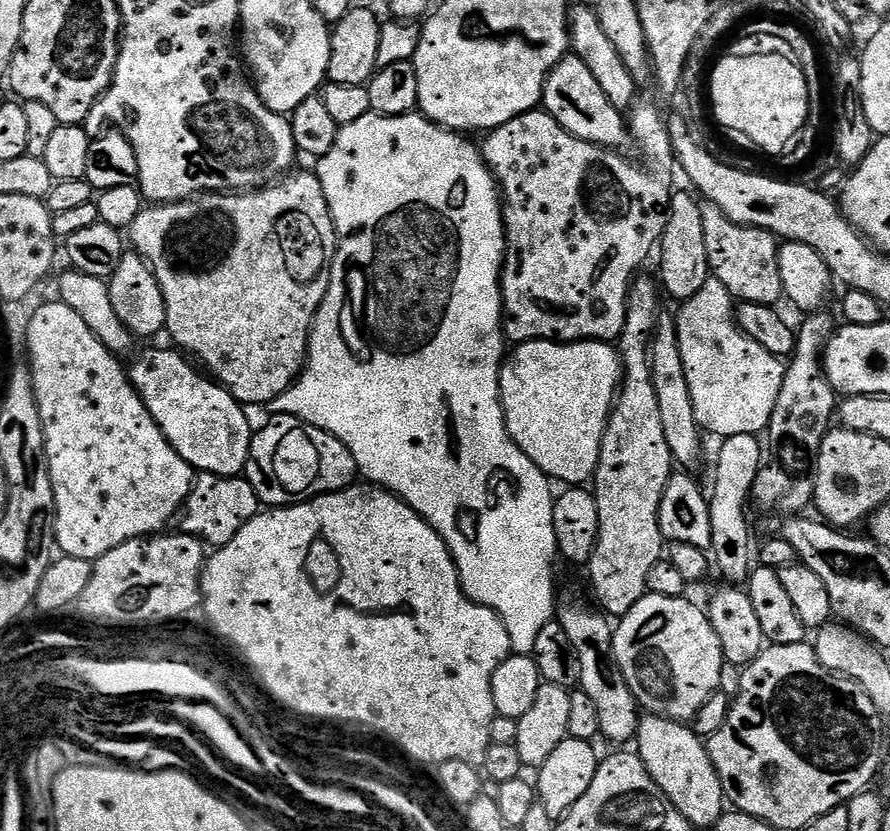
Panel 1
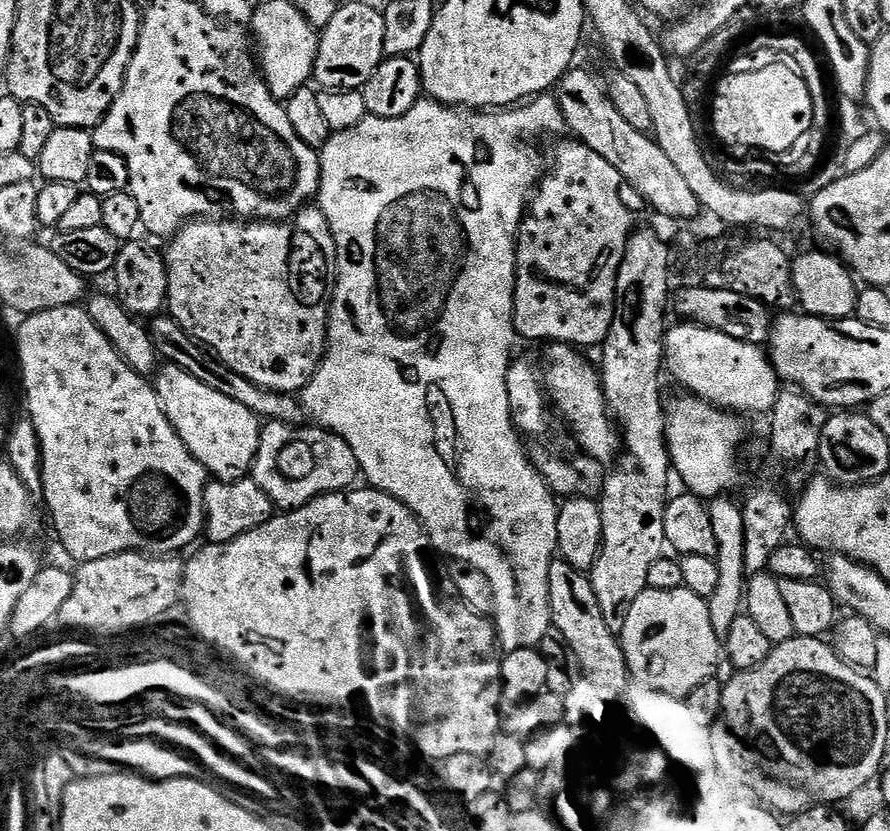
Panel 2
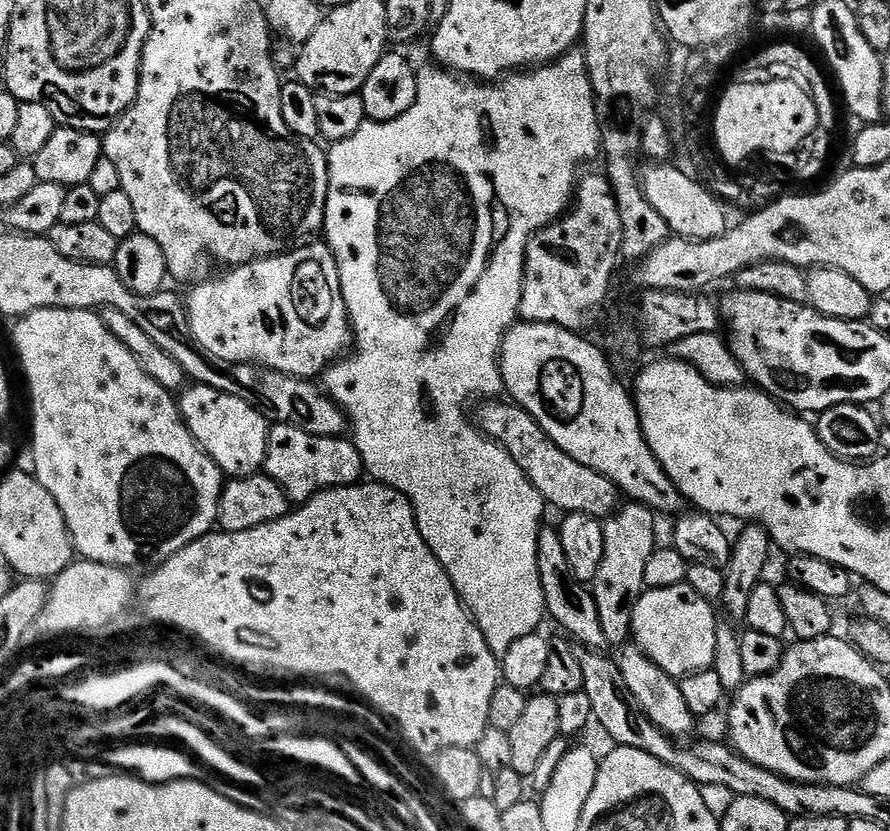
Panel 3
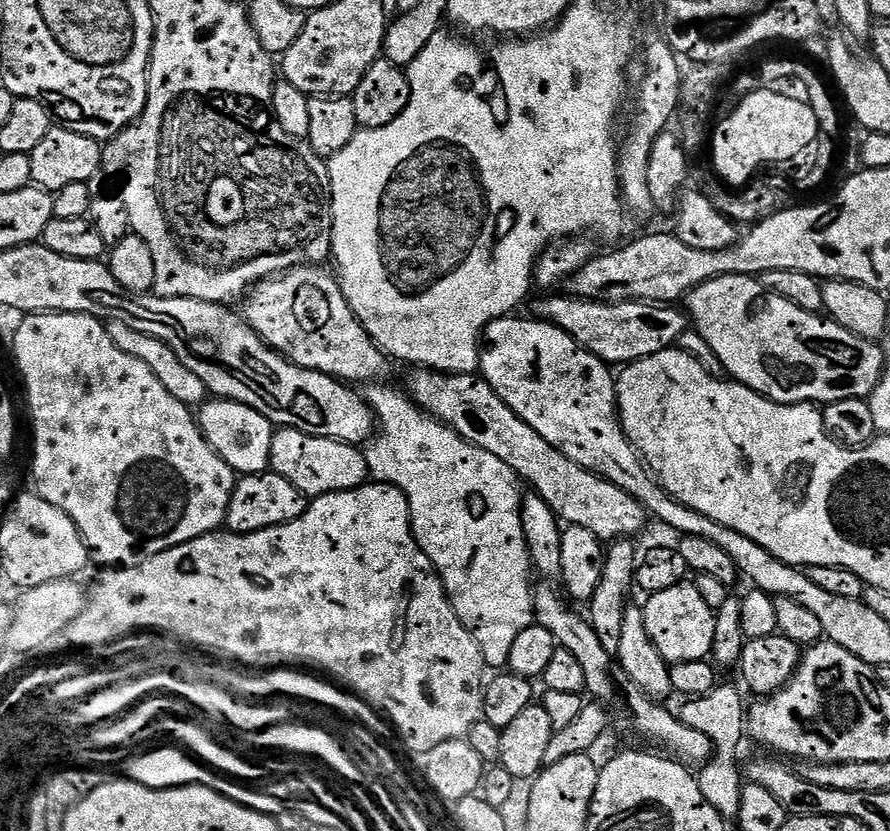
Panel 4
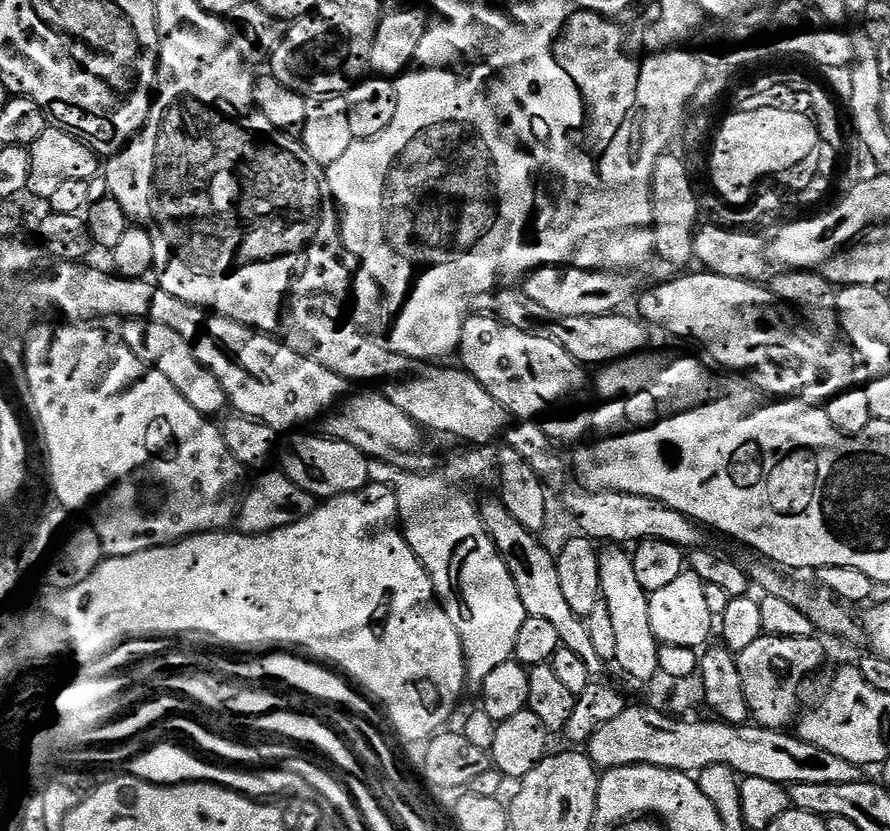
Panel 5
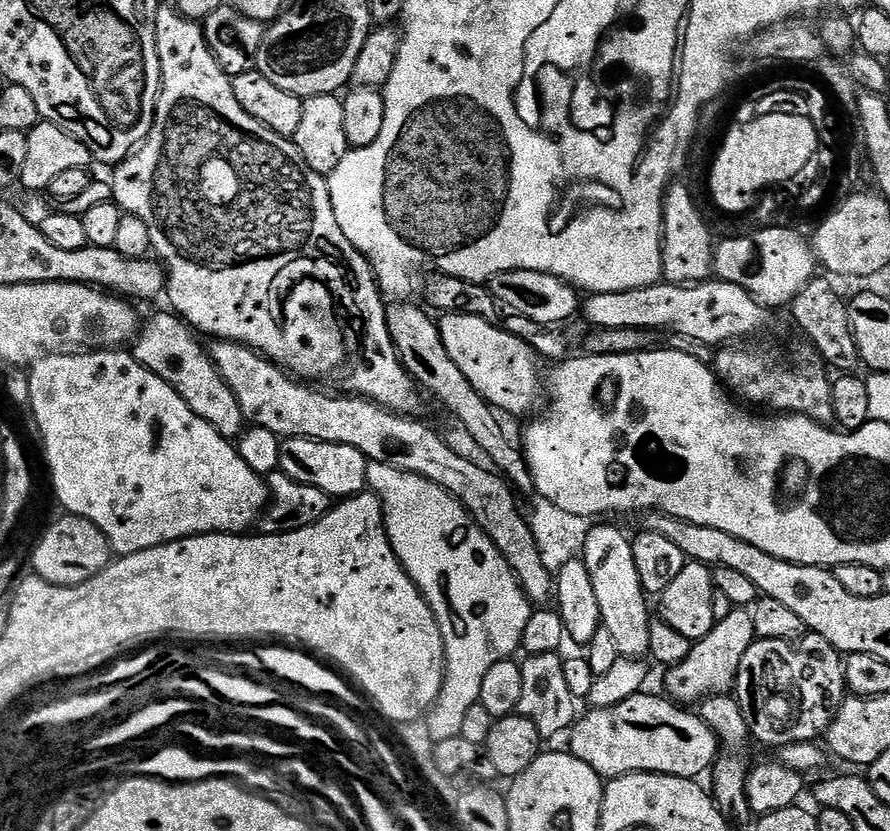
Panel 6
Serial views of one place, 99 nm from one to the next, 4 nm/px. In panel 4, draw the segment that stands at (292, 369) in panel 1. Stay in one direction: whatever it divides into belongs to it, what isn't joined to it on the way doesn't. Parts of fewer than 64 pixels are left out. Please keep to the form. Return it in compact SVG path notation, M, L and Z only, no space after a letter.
M301 266L275 278L261 280L255 288L251 289L243 305L245 306L242 309L244 319L275 352L286 357L292 364L327 376L334 376L338 380L355 382L357 385L387 381L384 379L388 376L389 357L373 342L368 331L352 313L352 307L349 306L347 298L340 289L339 279L333 273L331 276L326 269L327 267L324 266Z

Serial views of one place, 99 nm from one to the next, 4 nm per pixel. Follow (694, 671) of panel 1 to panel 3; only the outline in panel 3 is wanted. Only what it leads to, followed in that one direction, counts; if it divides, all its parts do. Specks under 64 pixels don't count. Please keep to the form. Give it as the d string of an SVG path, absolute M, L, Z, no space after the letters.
M686 582L669 588L645 591L632 611L635 643L667 676L683 678L692 672L709 671L714 662L718 617L713 601L698 598Z

